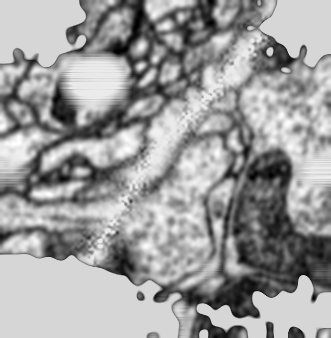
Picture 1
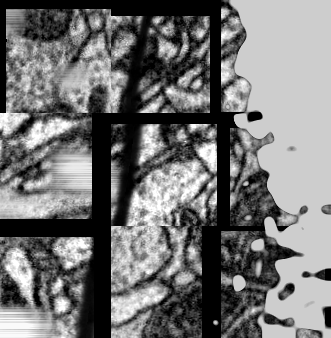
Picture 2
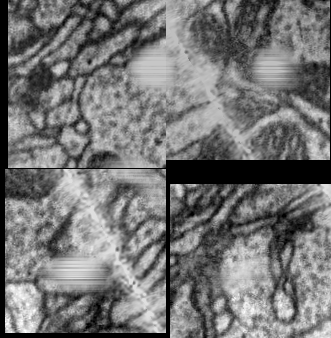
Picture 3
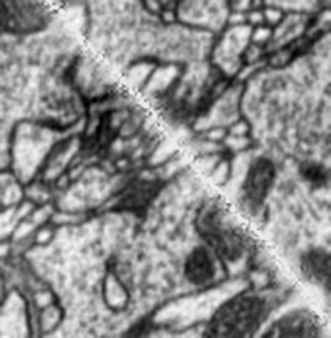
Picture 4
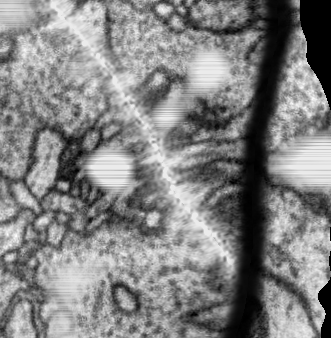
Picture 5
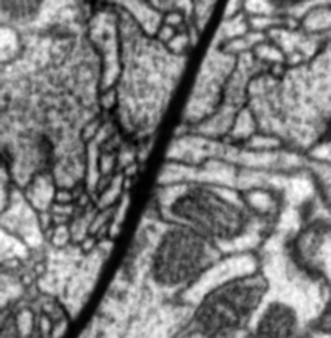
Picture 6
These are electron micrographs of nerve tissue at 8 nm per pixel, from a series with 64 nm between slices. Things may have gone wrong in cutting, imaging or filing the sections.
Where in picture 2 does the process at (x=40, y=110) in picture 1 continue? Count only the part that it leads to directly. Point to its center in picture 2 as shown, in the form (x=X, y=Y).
(x=100, y=89)

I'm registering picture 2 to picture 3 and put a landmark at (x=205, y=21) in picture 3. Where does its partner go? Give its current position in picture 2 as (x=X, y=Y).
(x=189, y=215)

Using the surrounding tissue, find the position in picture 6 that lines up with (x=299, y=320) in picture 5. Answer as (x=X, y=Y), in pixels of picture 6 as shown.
(x=330, y=327)

